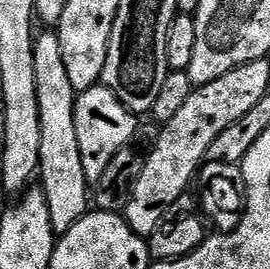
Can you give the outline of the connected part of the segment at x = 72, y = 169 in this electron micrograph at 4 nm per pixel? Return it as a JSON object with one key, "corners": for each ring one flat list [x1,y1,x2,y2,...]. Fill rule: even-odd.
{"corners":[[53,30,39,34,34,40,36,57,36,101,40,101,40,186,52,213,55,236,61,237,88,211,88,184,84,161,80,161,80,141,76,141,74,101,76,92,64,69,64,53]]}

